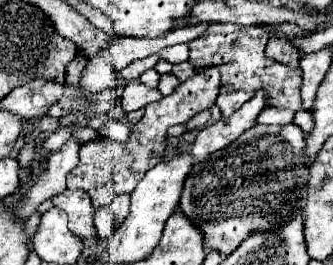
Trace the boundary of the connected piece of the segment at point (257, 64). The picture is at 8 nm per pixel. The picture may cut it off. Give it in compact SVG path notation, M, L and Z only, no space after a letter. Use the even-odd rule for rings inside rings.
M213 23L209 29L189 43L189 61L199 71L207 65L219 65L221 71L221 91L215 99L223 117L229 117L229 109L239 109L247 99L253 97L255 89L267 91L267 105L285 107L291 111L302 109L302 99L299 95L302 85L302 71L293 69L283 63L271 61L265 57L263 47L269 41L269 27L237 27L235 23ZM231 35L231 37L221 37ZM291 89L291 91L289 91Z

